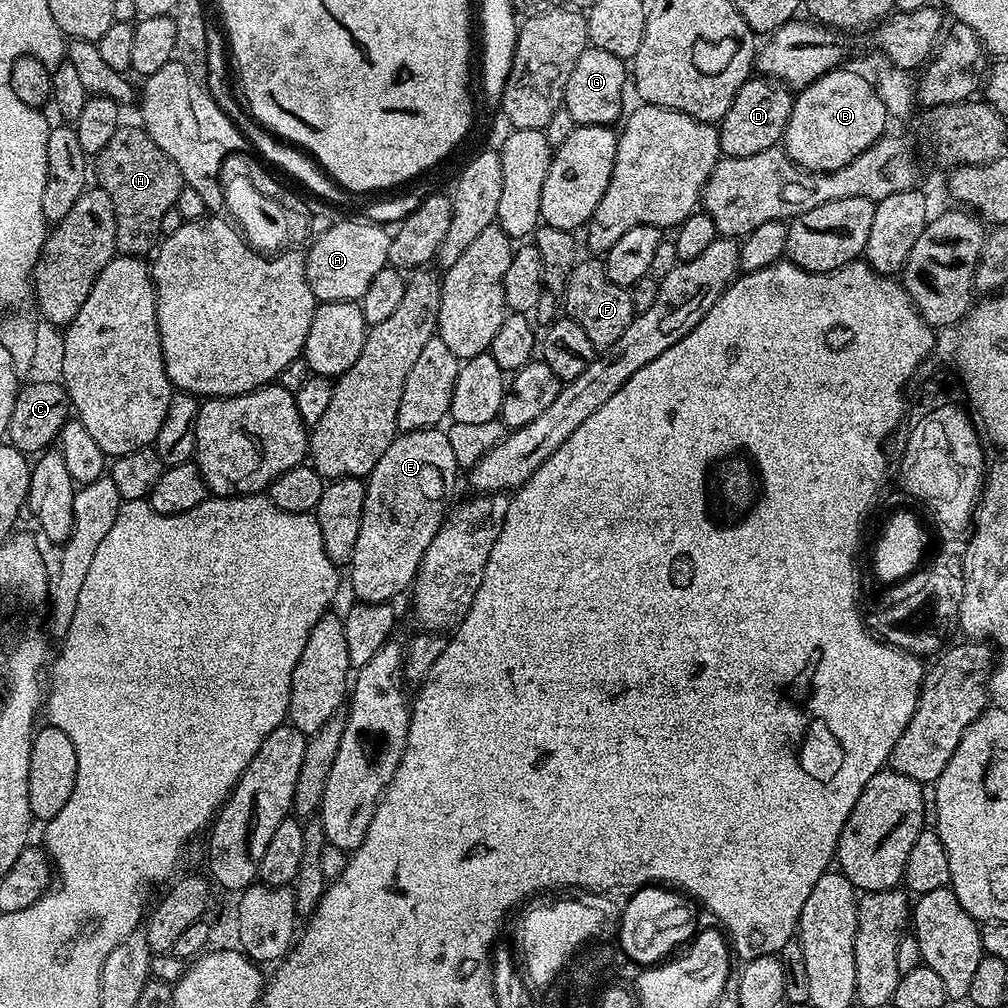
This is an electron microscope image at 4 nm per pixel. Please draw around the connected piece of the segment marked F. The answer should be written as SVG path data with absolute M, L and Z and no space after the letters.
M584 258L576 263L562 293L562 308L567 319L578 322L578 326L586 330L586 335L597 350L614 346L614 342L622 338L622 330L630 326L634 315L631 291L625 285L615 284L599 259Z

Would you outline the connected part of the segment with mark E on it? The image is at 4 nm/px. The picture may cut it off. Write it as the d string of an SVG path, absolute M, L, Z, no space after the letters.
M443 427L402 432L393 438L390 446L386 446L386 454L378 458L378 466L374 466L374 470L366 477L361 525L350 561L352 592L359 603L387 604L395 601L395 596L403 592L405 595L411 589L422 562L422 554L426 554L426 546L430 546L434 534L438 534L440 524L449 511L448 499L456 488L456 473L458 467Z

